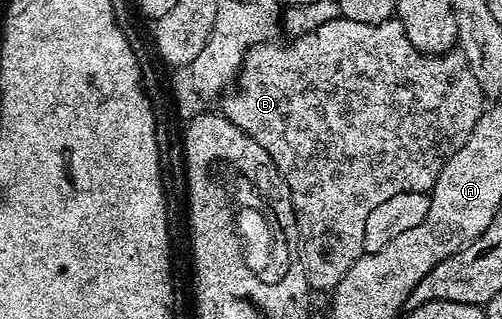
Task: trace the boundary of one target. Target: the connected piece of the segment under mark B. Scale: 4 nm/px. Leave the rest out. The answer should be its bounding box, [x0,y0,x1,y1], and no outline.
[218,18,486,290]

